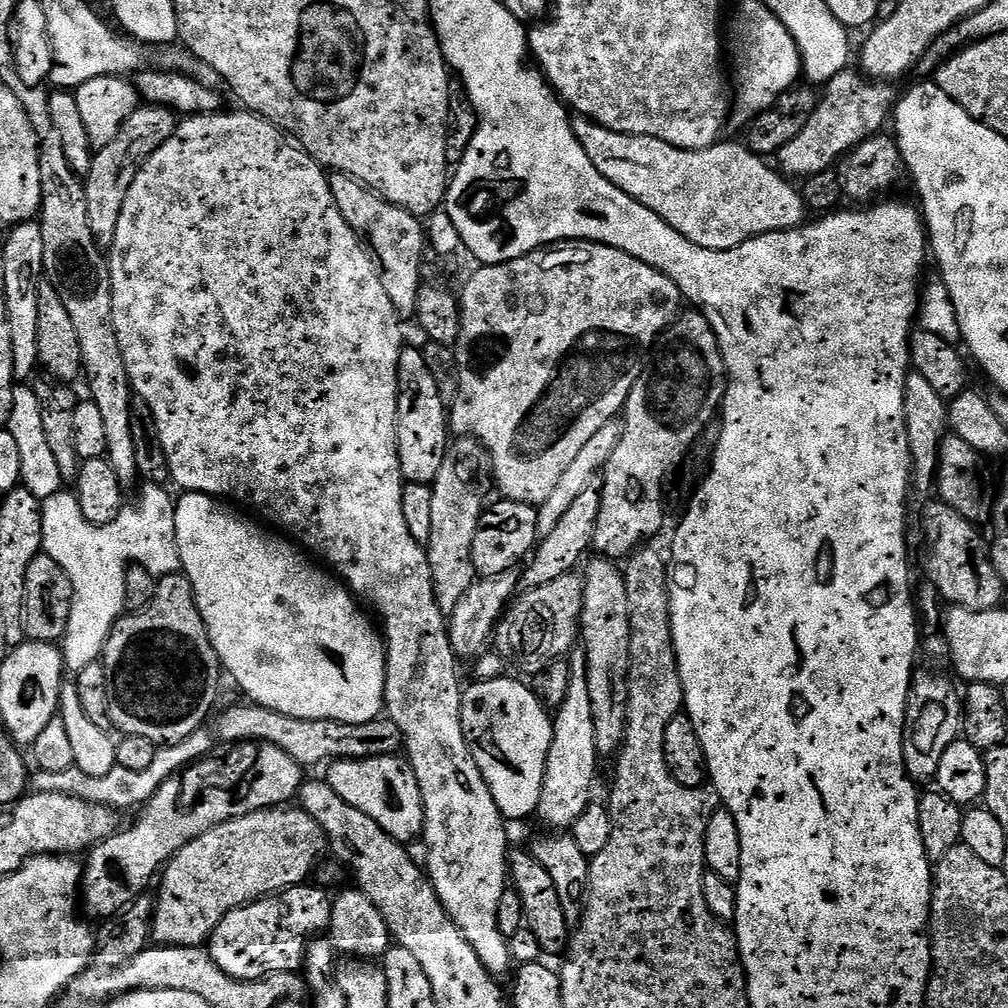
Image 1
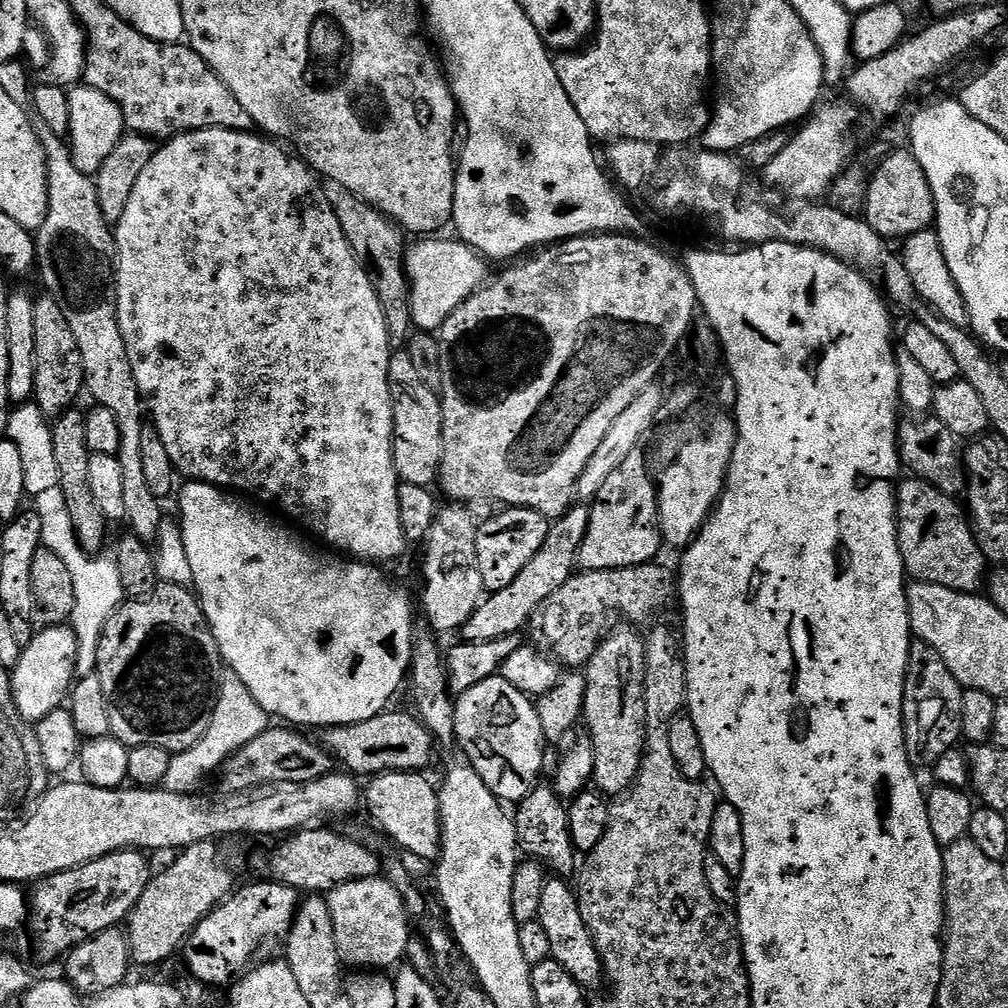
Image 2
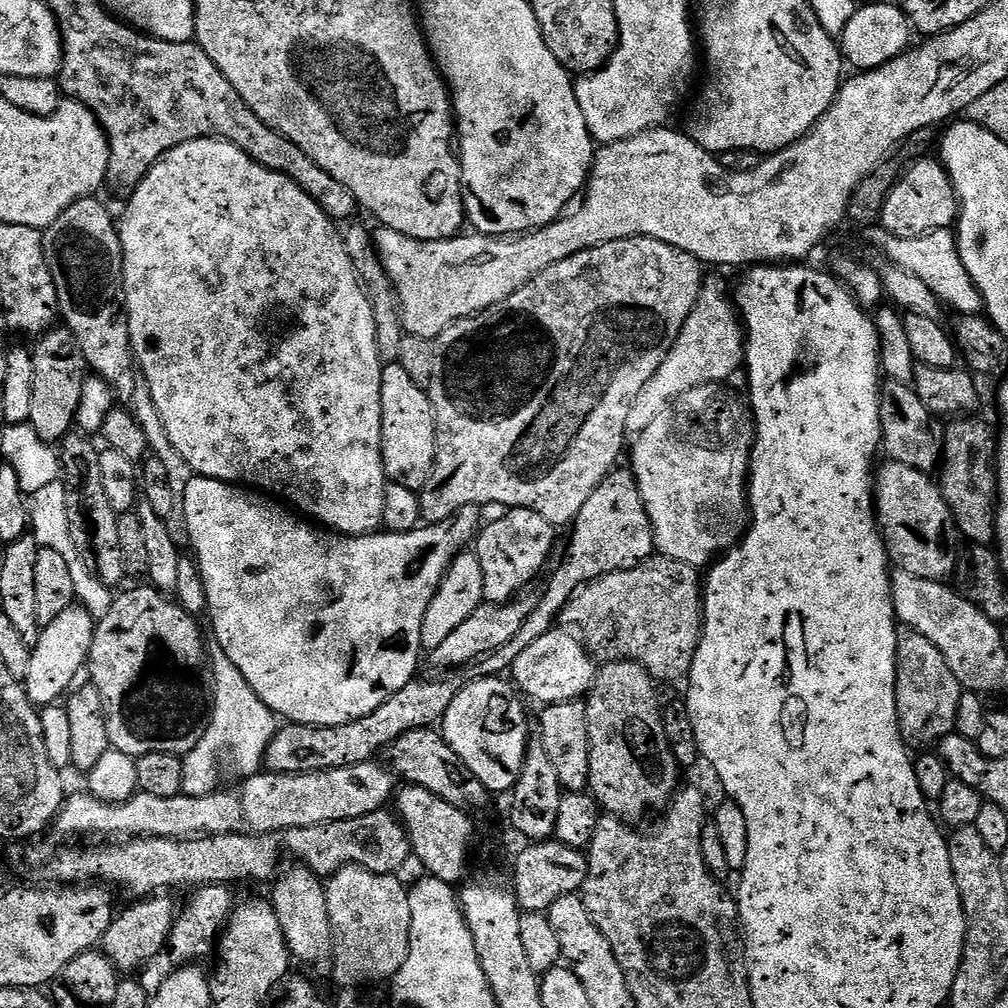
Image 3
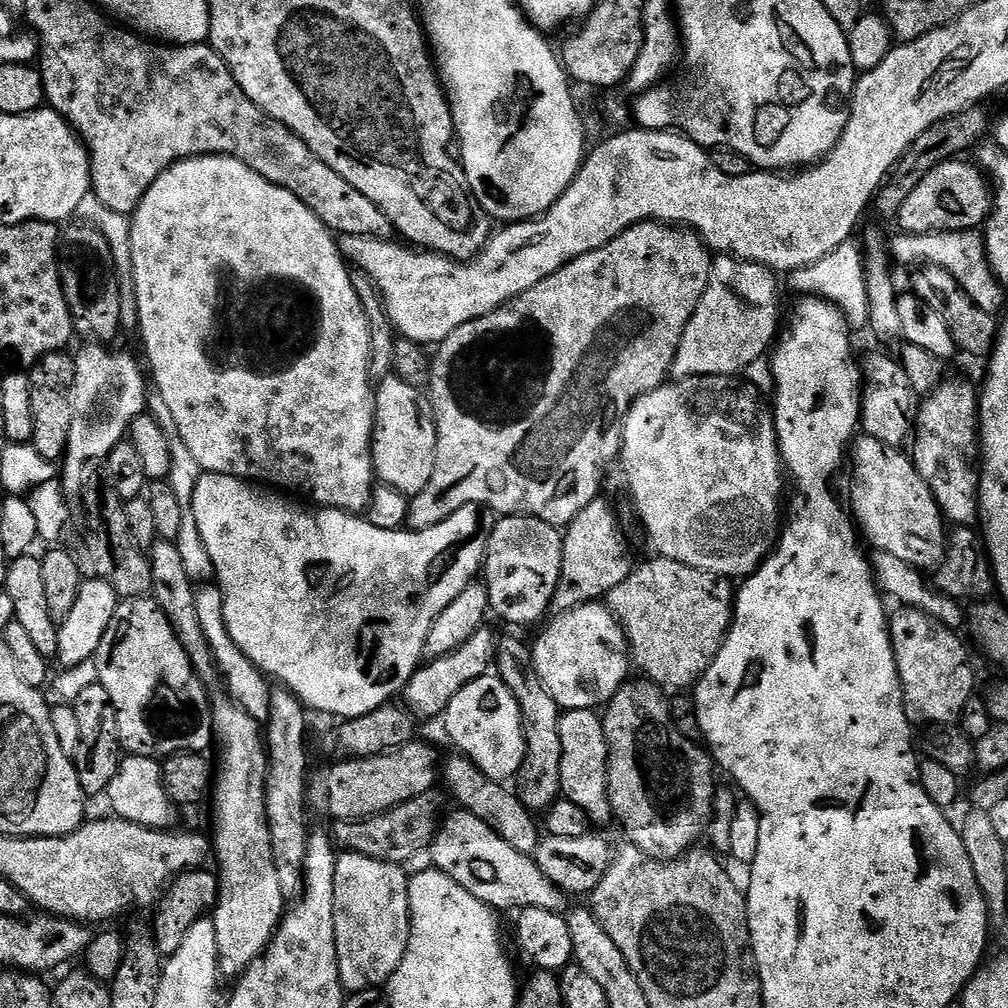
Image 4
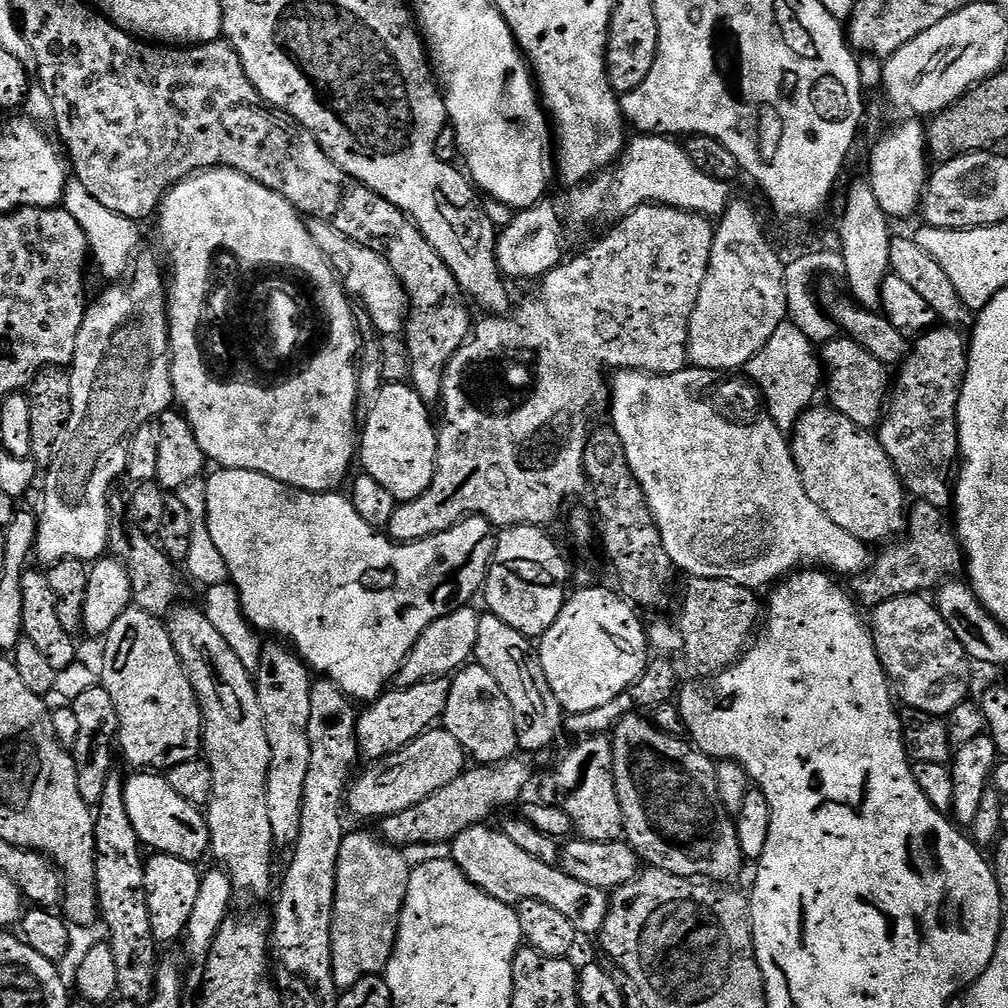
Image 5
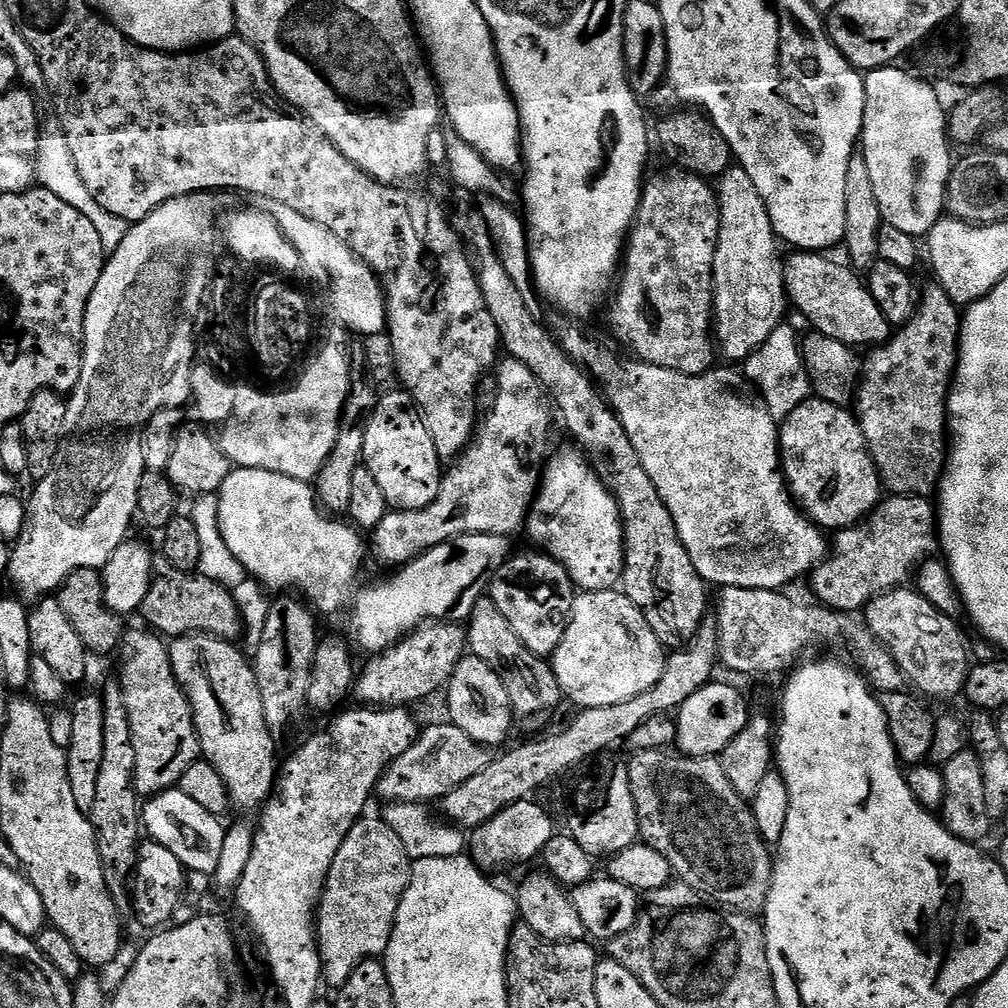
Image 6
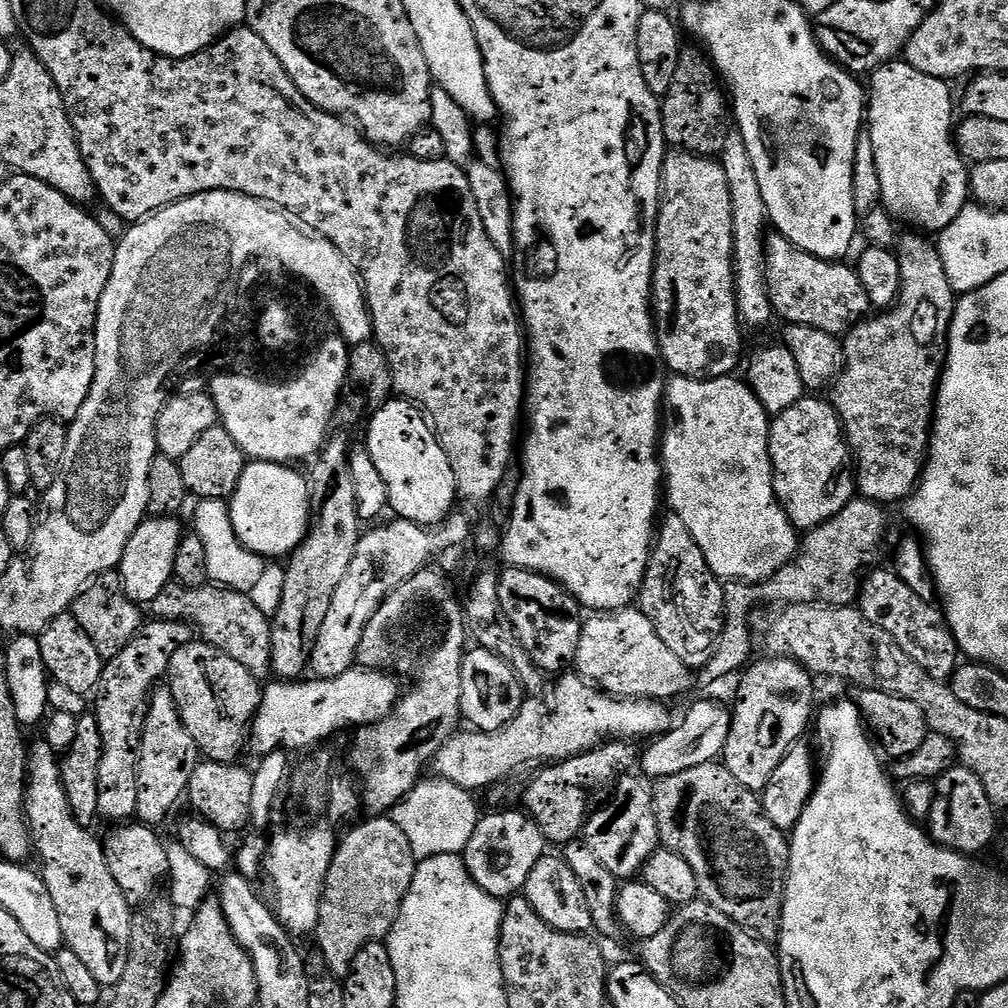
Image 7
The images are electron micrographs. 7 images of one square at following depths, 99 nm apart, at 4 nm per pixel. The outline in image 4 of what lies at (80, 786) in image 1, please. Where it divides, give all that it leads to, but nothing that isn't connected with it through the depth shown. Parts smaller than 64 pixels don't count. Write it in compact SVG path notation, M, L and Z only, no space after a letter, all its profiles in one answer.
M204 582L199 585L196 593L196 609L198 610L198 622L202 624L202 632L206 635L206 640L210 643L211 650L215 655L219 675L226 682L227 695L235 700L241 708L244 708L255 721L265 721L269 714L271 683L262 671L242 654L242 650L233 645L233 639L230 638L230 634L226 630L221 590L215 583Z

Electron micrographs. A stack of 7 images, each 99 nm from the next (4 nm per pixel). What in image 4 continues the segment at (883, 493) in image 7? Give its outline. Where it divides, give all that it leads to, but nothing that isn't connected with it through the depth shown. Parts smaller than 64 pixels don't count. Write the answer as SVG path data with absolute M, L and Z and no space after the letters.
M945 379L933 392L919 401L914 421L914 431L910 437L912 464L922 474L930 486L930 494L938 502L947 523L952 526L972 526L980 515L980 474L978 461L982 449L978 439L978 388L964 380Z

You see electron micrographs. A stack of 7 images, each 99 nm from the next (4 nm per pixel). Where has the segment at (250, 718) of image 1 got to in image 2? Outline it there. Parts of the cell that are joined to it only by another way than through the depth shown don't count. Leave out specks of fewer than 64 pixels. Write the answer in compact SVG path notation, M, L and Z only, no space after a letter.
M385 710L378 713L374 718L366 718L357 724L341 724L331 728L325 728L319 733L318 740L322 747L332 755L333 761L345 764L353 777L371 778L380 775L381 772L424 772L432 764L436 756L438 741L429 732L426 725L420 723L419 716L408 712L392 712Z

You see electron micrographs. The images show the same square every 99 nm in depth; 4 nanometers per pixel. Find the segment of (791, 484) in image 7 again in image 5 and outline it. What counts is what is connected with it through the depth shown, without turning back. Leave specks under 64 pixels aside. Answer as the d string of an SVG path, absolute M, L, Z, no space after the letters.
M823 407L808 408L790 436L792 457L810 500L834 526L842 526L846 534L854 534L866 545L875 546L879 540L888 542L899 537L906 528L910 500L894 462L890 462L880 444L879 435L854 426L850 418L835 408Z

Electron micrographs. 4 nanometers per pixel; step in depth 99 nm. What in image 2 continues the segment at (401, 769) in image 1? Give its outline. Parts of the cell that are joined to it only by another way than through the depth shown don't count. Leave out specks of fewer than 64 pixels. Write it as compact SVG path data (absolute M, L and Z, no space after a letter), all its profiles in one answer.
M381 772L367 781L368 789L363 789L362 800L365 805L368 803L368 812L376 819L377 826L397 844L398 849L432 862L440 854L440 797L426 777L424 772Z

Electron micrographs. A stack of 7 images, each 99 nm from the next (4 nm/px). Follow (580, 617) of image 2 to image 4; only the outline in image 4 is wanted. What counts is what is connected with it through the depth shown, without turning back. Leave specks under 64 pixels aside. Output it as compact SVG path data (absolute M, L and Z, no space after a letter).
M655 558L633 567L626 582L610 590L606 603L624 628L631 659L661 689L688 690L704 675L718 654L732 623L734 584L731 579Z

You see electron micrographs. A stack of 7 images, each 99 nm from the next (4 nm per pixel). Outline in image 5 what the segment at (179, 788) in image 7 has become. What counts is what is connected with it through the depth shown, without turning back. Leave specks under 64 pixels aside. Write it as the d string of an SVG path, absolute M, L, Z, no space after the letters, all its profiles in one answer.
M129 606L110 626L108 635L103 637L104 665L100 668L99 683L114 698L114 710L118 710L120 730L118 748L133 764L136 770L155 770L167 773L169 768L182 766L182 762L197 759L202 752L204 738L204 716L200 712L200 703L196 701L196 691L187 674L184 673L182 662L174 650L174 642L170 642L167 623L161 617L151 616L141 608Z

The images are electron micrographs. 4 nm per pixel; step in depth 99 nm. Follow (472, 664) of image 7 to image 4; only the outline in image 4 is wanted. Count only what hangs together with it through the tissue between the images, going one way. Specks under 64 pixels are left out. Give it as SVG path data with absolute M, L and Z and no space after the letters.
M499 675L483 676L474 682L470 682L470 686L458 690L458 694L454 694L454 702L450 702L450 706L444 712L442 723L444 723L445 730L448 731L449 738L460 747L457 749L491 780L507 781L507 776L508 779L515 777L517 770L522 766L526 747L524 719L520 717L520 707L514 698L514 694L510 694L510 690L501 682Z

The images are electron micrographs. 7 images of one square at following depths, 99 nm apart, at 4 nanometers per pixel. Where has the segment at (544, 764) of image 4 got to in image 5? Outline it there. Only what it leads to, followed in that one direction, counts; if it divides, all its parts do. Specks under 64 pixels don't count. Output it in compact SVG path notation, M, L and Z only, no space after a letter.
M484 614L478 622L478 642L474 660L482 666L482 670L486 670L486 674L490 674L490 678L494 678L494 682L498 682L502 694L506 694L506 702L510 702L510 710L514 714L517 745L528 752L540 752L543 748L550 747L555 742L560 728L562 732L566 713L560 707L558 698L554 698L550 682L546 682L540 654L533 641L514 630L514 626L506 626L502 618Z

